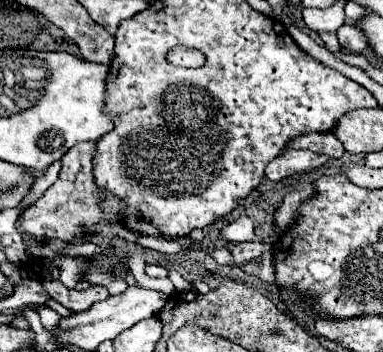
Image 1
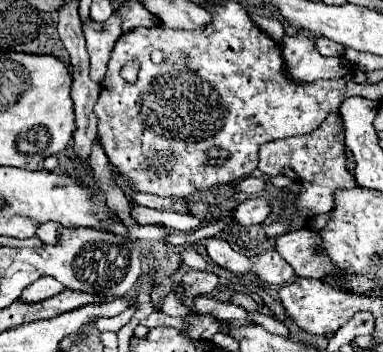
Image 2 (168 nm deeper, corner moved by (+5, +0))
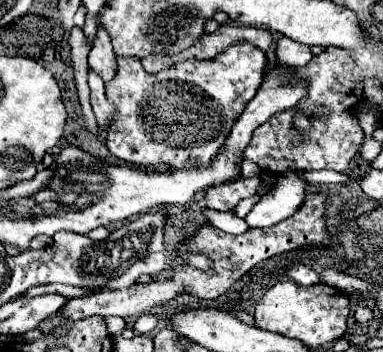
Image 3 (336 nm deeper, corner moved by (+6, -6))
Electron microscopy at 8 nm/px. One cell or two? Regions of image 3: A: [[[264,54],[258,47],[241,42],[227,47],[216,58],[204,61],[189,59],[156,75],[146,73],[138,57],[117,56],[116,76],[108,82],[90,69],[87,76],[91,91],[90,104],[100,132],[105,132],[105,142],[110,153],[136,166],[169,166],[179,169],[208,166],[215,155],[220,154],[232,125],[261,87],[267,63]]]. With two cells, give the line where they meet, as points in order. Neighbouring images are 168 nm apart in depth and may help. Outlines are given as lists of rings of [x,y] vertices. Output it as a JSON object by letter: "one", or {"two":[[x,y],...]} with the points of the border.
{"A":{"two":[[105,82],[105,97],[114,107],[112,120],[105,132]]}}

